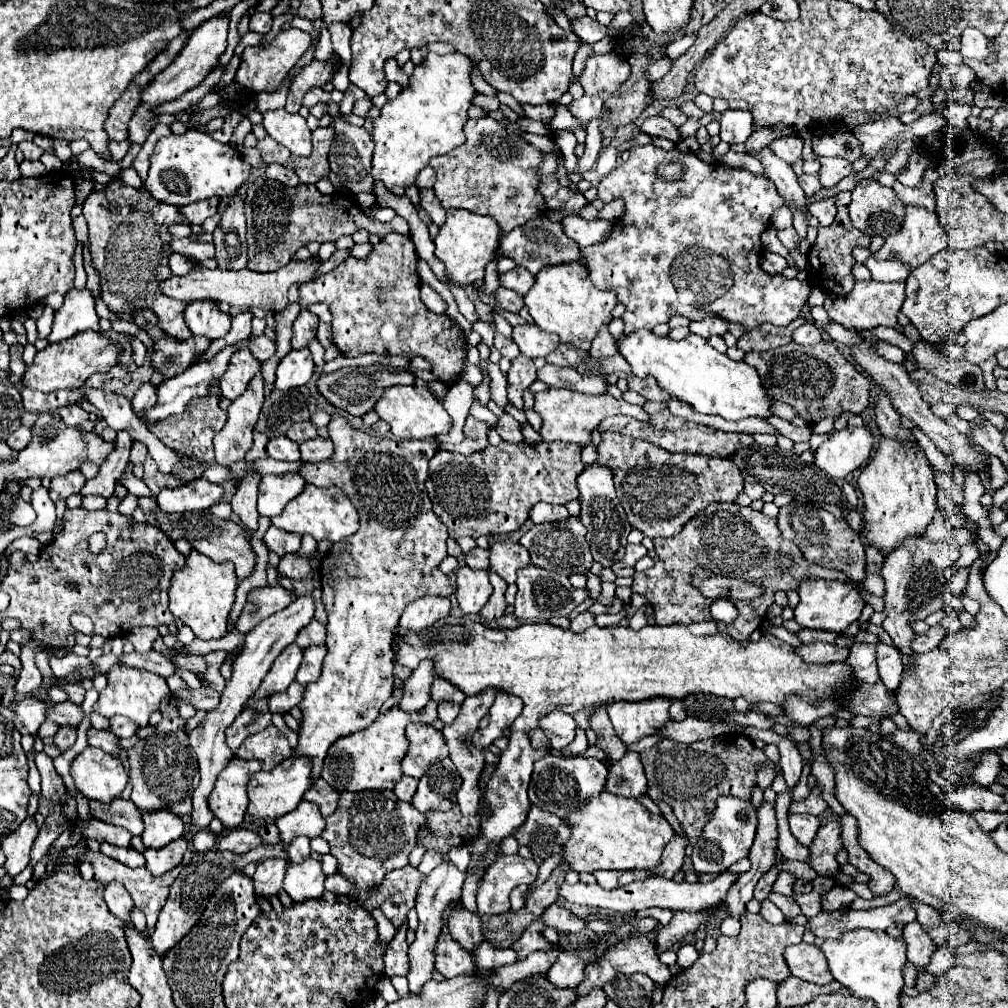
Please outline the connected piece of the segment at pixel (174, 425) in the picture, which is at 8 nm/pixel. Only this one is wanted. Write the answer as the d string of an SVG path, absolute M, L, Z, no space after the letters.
M215 385L215 387L211 389L211 395L209 395L209 397L193 399L193 401L187 405L187 409L185 409L187 413L169 417L169 419L165 419L165 421L161 421L161 423L149 427L151 433L155 433L165 445L173 447L179 455L197 457L197 459L203 461L201 465L195 465L195 467L181 467L181 465L179 465L179 467L173 469L175 475L181 475L181 477L185 477L185 479L191 481L191 479L197 479L197 477L205 471L205 467L209 467L211 463L215 463L213 437L215 437L215 433L219 433L219 431L223 429L223 425L225 425L225 421L227 421L227 415L225 415L225 411L219 409L219 403L217 403L217 401L219 401L219 387Z

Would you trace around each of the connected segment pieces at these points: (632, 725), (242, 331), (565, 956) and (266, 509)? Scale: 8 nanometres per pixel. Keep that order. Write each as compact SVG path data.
M645 699L643 703L611 703L607 711L619 739L629 745L667 723L669 707L671 699Z
M245 311L245 313L241 313L241 315L235 315L229 333L227 333L225 337L221 337L221 339L215 339L215 341L211 343L211 347L207 349L207 353L203 353L203 357L211 357L211 355L219 353L223 347L235 345L237 341L247 339L247 337L251 335L251 319L253 319L251 311Z
M563 951L557 959L557 963L549 969L547 979L551 981L551 985L555 985L557 989L573 989L583 981L583 969L585 969L585 961L575 955L573 951Z
M297 473L265 475L265 481L259 485L259 515L279 515L283 507L303 491L305 485L307 481Z

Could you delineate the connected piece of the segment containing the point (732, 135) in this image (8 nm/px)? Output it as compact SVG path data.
M725 111L719 117L721 123L721 131L719 137L721 141L733 145L733 143L745 143L749 139L749 135L753 133L753 119L751 119L751 111Z

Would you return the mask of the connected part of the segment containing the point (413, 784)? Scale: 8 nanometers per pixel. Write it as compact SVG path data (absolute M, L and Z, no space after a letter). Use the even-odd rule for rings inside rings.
M403 775L403 777L399 779L399 783L395 785L393 791L395 791L395 795L397 795L401 801L411 801L413 795L415 795L415 791L417 791L417 779Z

